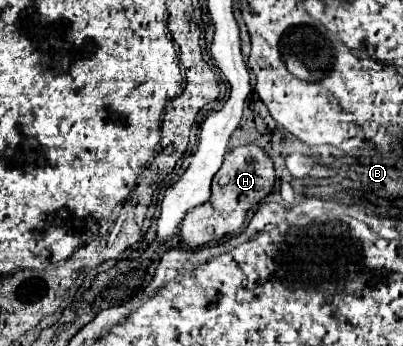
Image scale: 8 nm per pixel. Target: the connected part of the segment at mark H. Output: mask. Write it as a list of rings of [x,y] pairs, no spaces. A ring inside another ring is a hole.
[[[246,145],[228,151],[220,171],[214,175],[212,197],[184,217],[180,241],[186,247],[196,249],[208,243],[216,243],[230,233],[238,233],[246,221],[248,211],[256,203],[260,203],[270,191],[272,191],[272,159],[260,147]]]

